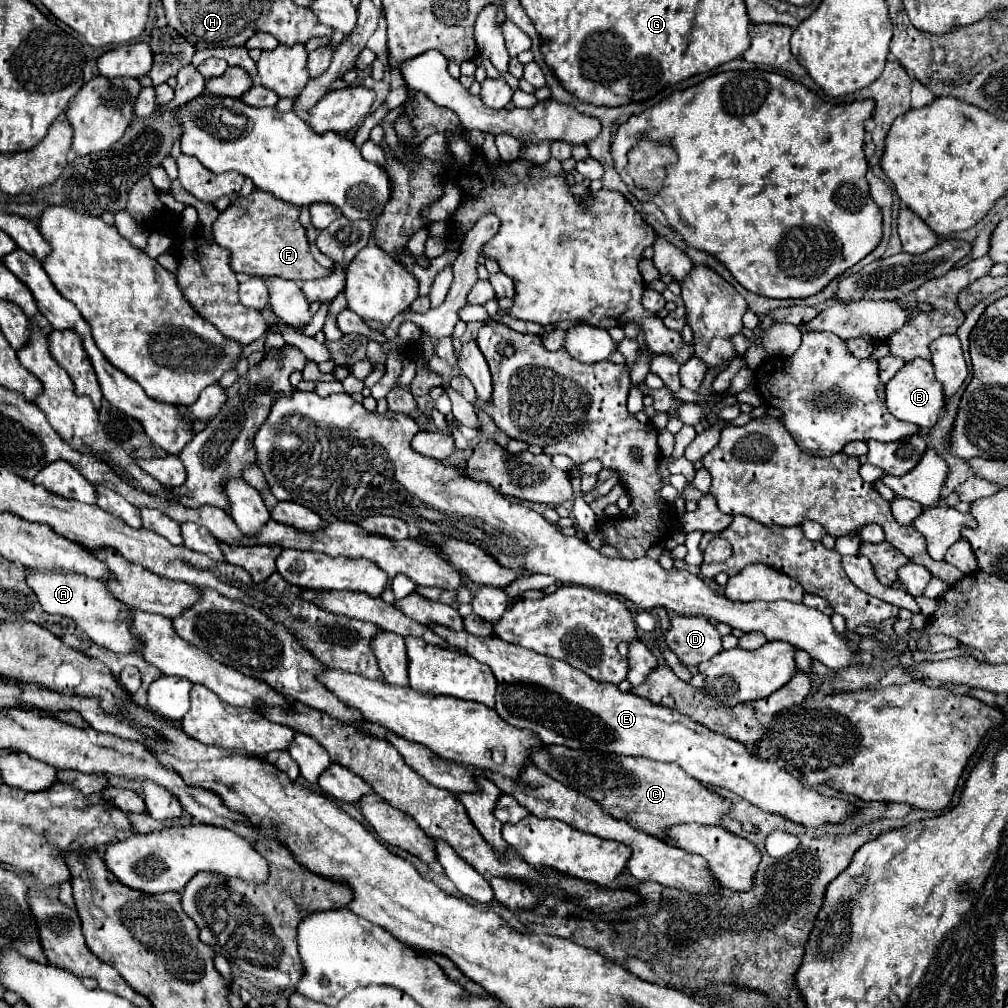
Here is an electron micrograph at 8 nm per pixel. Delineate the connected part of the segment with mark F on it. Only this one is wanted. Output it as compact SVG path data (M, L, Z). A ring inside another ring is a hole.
M255 189L247 197L237 197L213 223L213 239L231 251L231 269L257 277L283 277L293 281L321 279L331 273L309 253L305 229L299 223L299 207L283 203L269 193Z

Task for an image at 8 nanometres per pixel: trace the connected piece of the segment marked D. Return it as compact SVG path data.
M675 615L665 639L685 667L697 667L723 651L721 635L707 617Z

